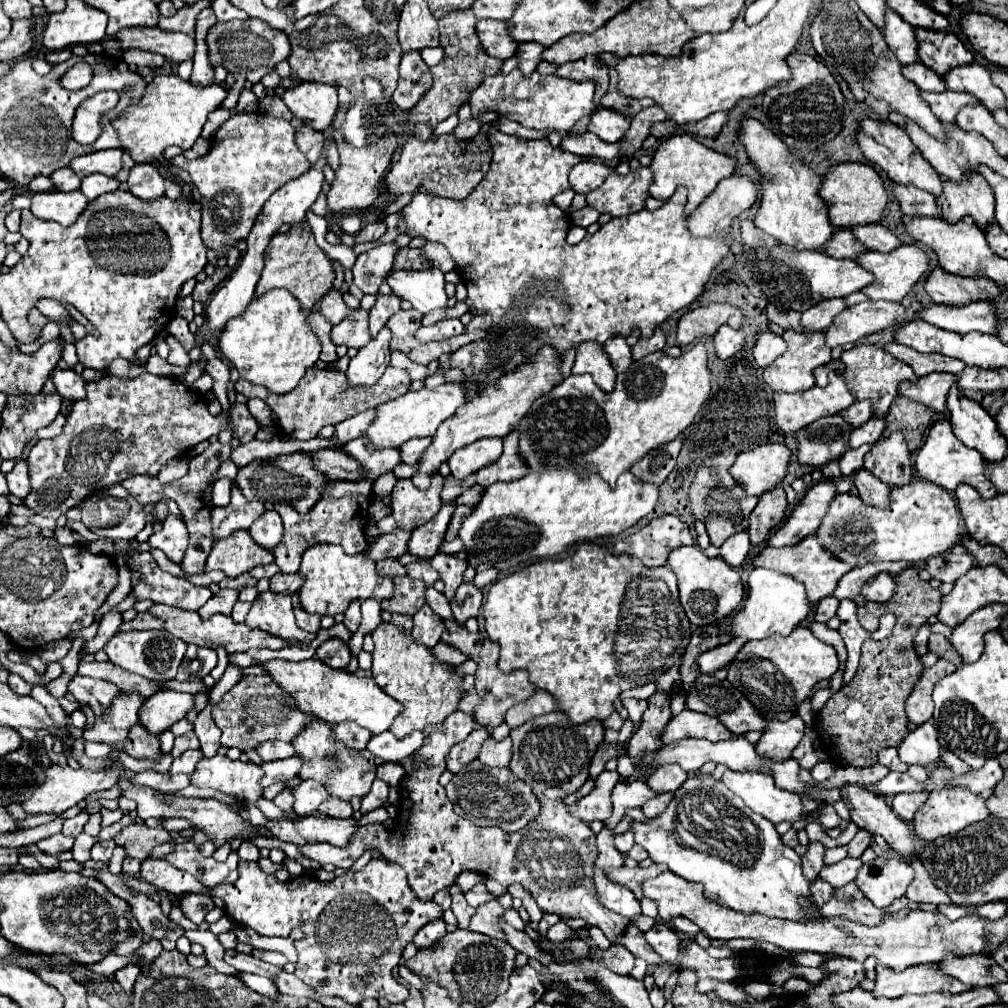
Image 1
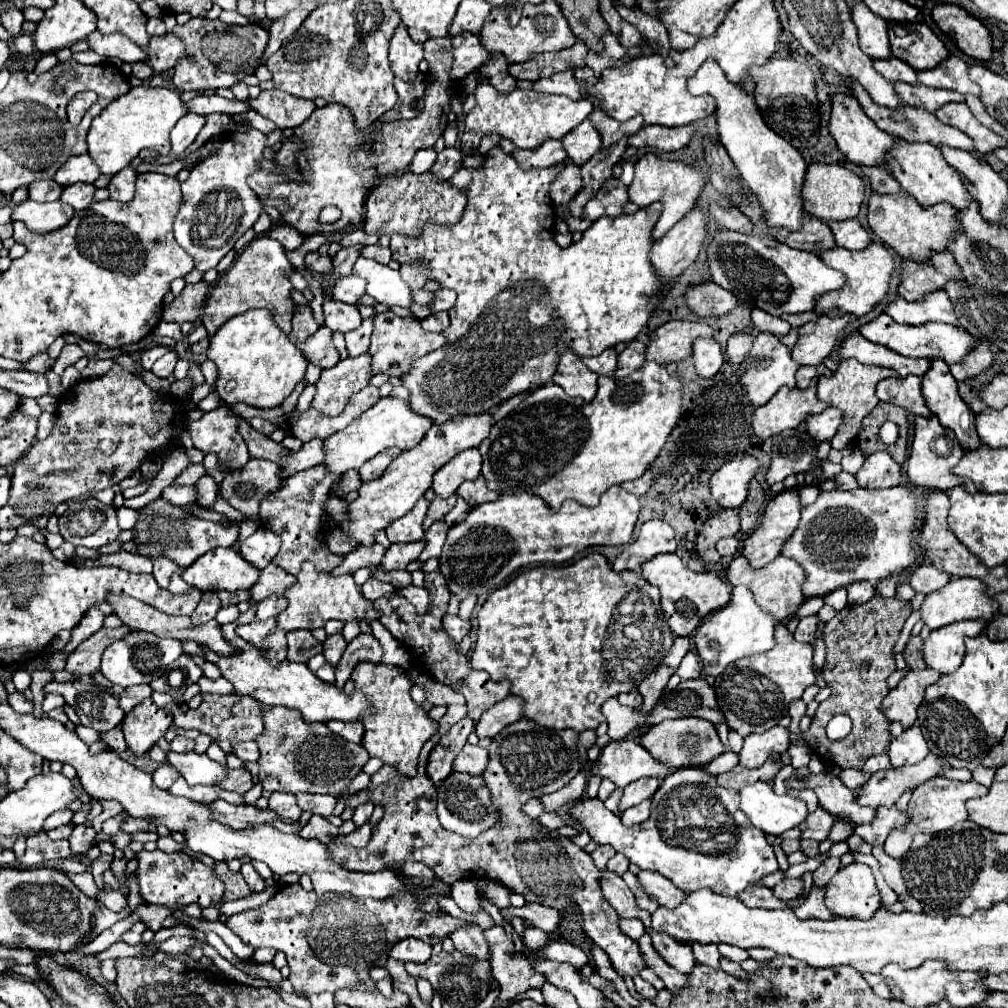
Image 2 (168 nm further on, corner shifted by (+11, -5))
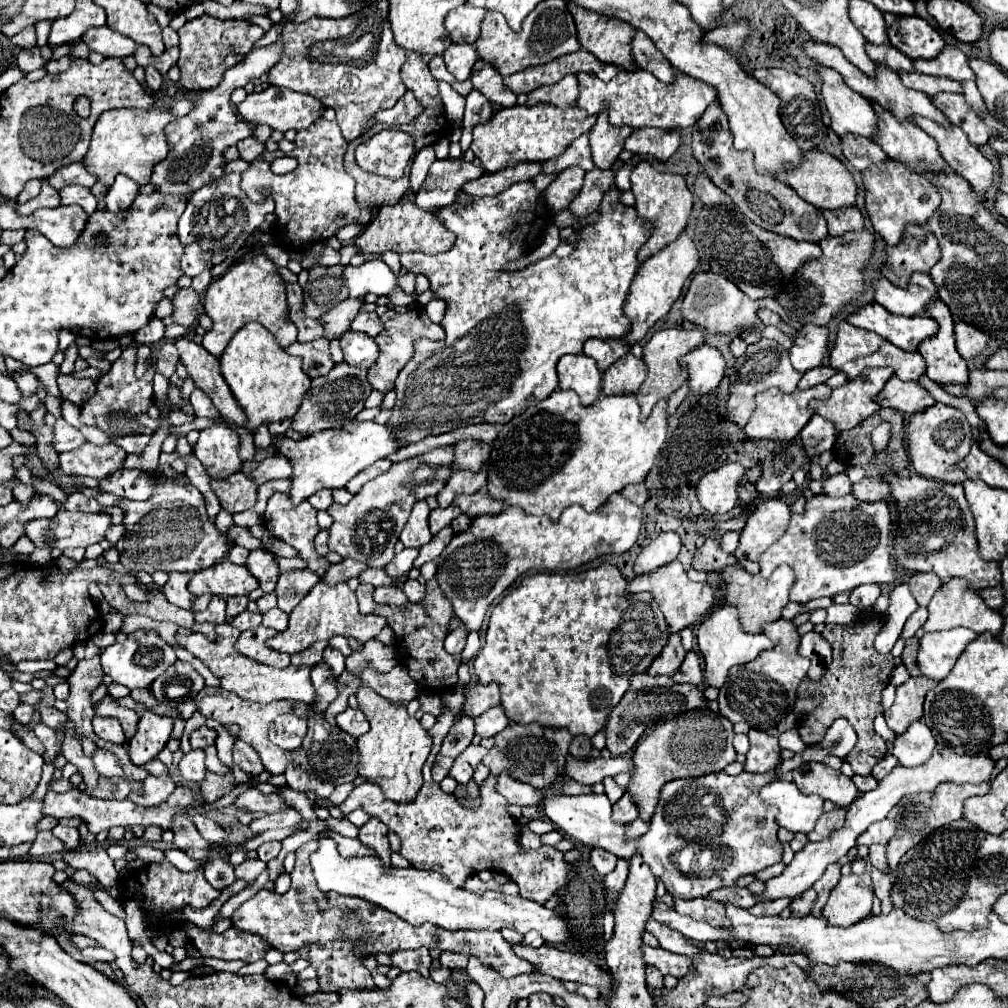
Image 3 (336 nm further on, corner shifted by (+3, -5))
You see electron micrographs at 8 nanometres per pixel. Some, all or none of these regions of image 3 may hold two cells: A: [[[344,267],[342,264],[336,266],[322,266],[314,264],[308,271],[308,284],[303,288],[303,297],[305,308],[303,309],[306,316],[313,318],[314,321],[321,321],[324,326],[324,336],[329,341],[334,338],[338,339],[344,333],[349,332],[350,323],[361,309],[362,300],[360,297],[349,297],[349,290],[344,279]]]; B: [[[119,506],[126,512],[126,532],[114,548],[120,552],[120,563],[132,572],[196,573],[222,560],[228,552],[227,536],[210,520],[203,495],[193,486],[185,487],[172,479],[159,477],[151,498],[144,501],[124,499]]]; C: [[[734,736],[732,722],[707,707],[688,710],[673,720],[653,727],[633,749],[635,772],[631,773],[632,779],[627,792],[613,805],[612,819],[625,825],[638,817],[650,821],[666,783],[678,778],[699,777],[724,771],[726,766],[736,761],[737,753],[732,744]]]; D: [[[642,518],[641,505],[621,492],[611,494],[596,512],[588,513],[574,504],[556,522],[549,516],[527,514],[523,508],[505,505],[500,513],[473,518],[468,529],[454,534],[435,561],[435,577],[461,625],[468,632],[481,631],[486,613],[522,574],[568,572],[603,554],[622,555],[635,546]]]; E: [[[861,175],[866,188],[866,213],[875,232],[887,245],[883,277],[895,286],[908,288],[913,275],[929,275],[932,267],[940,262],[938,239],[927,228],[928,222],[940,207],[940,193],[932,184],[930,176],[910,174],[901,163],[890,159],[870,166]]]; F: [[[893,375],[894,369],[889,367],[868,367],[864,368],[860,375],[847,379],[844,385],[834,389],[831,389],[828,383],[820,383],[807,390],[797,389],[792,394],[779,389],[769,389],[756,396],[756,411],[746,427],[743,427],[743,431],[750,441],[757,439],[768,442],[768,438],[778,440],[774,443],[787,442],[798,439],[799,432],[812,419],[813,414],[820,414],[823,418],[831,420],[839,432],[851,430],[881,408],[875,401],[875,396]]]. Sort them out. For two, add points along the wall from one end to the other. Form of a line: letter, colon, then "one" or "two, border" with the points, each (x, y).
A: two, border (348, 297), (346, 296), (332, 307), (321, 320)
B: one
C: two, border (625, 792), (631, 796), (639, 816)
D: one
E: two, border (926, 227), (911, 224), (906, 229), (900, 243), (887, 245)
F: two, border (832, 389), (830, 395), (826, 398), (815, 398), (810, 402), (810, 406), (815, 413)

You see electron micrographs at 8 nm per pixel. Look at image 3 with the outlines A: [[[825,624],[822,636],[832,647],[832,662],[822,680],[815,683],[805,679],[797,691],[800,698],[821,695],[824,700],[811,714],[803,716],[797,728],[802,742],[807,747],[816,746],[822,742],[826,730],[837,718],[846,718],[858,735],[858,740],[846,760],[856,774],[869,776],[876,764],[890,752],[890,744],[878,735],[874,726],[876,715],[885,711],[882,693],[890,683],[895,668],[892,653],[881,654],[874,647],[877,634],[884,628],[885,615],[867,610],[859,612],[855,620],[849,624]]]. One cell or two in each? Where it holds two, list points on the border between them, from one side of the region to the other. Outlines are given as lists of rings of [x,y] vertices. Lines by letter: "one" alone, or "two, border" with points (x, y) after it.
A: one

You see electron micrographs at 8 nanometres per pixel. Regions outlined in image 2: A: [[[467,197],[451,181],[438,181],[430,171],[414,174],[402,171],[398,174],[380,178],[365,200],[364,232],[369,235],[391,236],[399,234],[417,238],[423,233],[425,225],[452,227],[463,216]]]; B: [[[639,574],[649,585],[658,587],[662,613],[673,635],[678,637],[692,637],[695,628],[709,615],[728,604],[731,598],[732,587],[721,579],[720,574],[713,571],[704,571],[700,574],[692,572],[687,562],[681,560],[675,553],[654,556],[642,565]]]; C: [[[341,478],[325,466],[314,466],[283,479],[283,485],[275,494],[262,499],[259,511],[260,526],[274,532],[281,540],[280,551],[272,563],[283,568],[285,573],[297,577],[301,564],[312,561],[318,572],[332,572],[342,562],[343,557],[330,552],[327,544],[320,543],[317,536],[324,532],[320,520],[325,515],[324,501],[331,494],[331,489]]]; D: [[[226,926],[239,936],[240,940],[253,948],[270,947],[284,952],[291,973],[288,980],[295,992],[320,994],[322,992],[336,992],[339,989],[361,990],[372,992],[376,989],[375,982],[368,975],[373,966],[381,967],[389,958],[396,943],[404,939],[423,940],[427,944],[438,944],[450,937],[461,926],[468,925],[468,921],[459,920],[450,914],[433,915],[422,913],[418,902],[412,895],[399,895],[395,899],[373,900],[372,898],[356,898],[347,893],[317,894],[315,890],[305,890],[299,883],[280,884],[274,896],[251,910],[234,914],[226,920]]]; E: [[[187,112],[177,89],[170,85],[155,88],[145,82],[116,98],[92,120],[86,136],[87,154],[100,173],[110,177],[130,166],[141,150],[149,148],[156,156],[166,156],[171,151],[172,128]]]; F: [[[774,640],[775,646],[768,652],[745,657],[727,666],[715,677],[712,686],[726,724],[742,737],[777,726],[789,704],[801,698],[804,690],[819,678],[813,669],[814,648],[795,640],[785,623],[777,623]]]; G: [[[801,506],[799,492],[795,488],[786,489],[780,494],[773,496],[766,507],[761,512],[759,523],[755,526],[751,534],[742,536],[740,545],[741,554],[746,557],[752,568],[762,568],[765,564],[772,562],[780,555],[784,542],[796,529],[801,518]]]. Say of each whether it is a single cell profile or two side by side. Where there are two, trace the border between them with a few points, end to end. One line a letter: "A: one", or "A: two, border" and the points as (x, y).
A: one
B: one
C: one
D: one
E: one
F: one
G: one

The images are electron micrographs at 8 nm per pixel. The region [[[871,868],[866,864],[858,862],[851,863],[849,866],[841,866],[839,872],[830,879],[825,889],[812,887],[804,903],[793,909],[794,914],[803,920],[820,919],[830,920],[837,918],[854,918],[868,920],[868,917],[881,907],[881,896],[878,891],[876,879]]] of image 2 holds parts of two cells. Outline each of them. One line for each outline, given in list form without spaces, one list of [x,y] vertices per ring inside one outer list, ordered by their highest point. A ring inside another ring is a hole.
[[[858,862],[841,866],[825,887],[824,902],[837,918],[868,920],[881,907],[871,868]]]
[[[812,887],[806,898],[804,898],[804,903],[800,904],[799,907],[793,909],[794,914],[798,918],[803,920],[807,919],[820,919],[820,920],[830,920],[835,918],[835,914],[830,912],[824,902],[825,889],[820,889],[817,887]]]

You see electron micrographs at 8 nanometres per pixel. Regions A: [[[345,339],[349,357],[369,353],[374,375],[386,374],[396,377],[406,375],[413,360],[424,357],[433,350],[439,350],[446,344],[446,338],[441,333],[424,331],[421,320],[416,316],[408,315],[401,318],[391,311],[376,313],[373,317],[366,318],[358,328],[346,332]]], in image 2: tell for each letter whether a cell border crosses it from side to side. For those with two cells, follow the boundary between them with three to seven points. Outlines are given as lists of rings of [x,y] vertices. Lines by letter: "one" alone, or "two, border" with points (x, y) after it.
A: two, border (373, 317), (370, 335), (369, 352)

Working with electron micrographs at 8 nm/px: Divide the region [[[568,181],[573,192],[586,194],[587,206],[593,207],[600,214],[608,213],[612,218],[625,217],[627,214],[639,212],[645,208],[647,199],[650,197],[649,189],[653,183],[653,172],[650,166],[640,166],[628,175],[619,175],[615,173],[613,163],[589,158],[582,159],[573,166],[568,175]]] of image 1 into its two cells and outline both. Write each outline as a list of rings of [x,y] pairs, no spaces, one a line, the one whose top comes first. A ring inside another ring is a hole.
[[[592,158],[582,159],[571,169],[568,181],[573,192],[587,194],[588,191],[601,187],[607,176],[611,174],[615,174],[613,163]]]
[[[640,166],[628,175],[611,174],[601,187],[587,192],[586,203],[600,214],[608,213],[612,218],[625,217],[645,208],[651,183],[653,172],[650,166]]]

